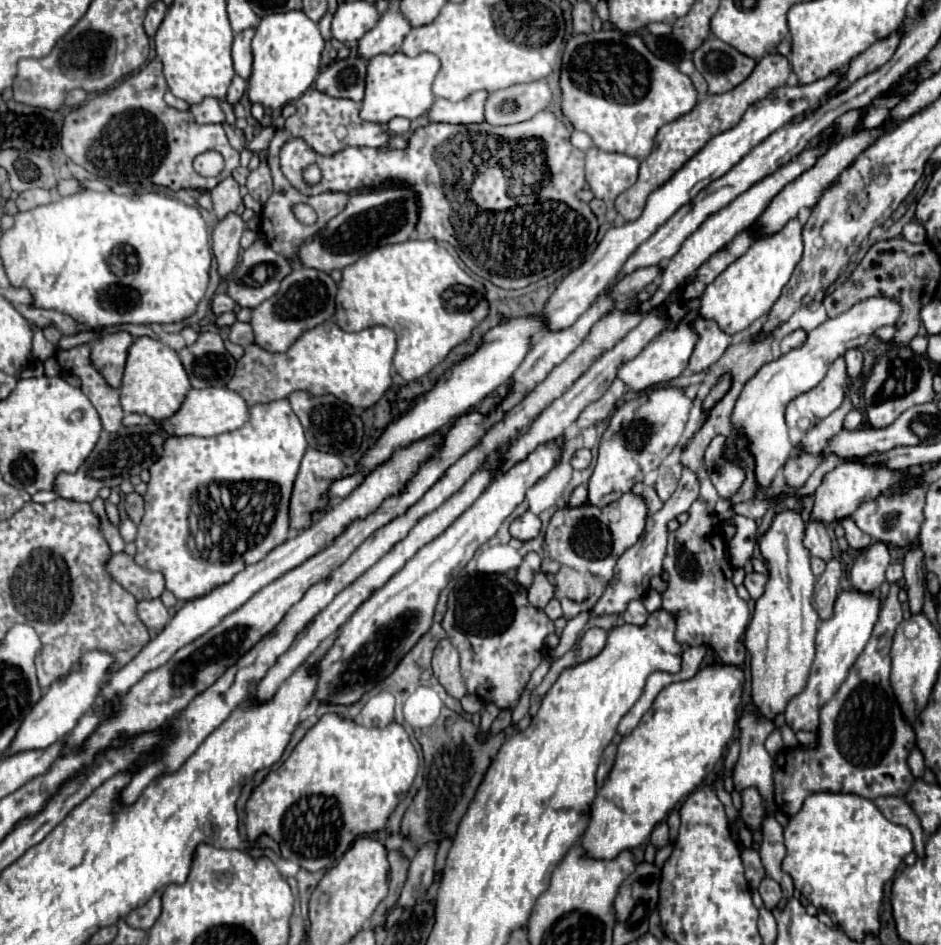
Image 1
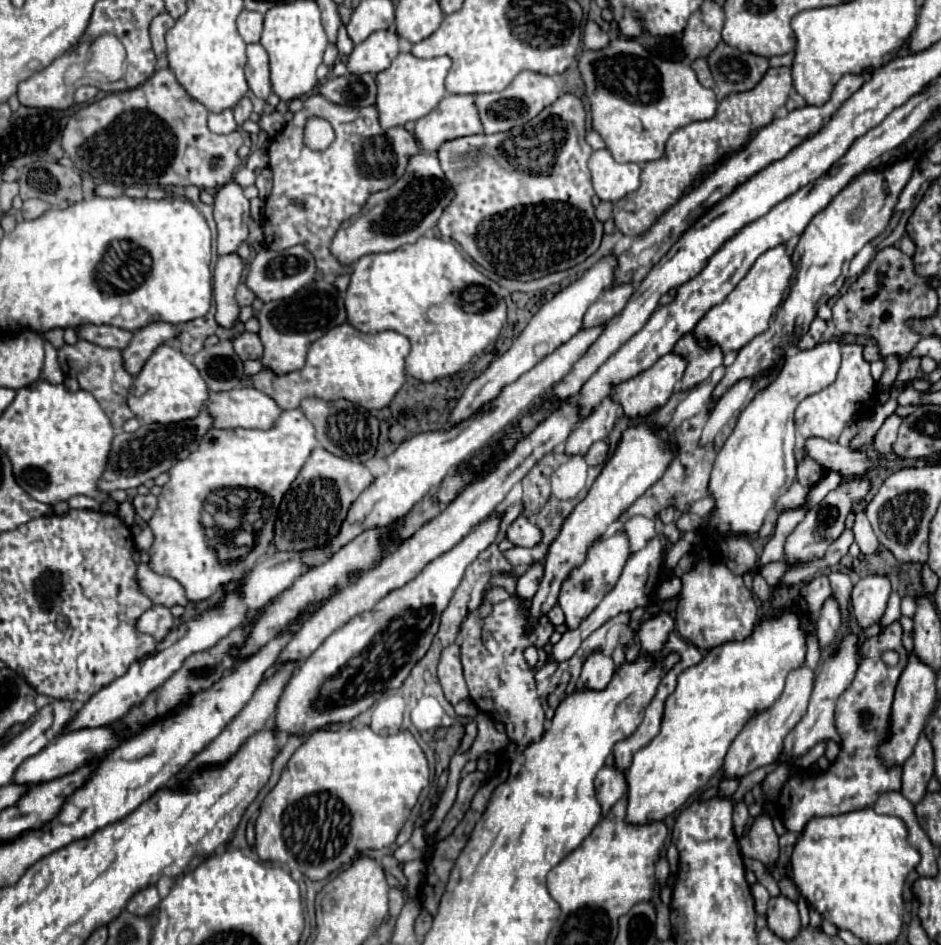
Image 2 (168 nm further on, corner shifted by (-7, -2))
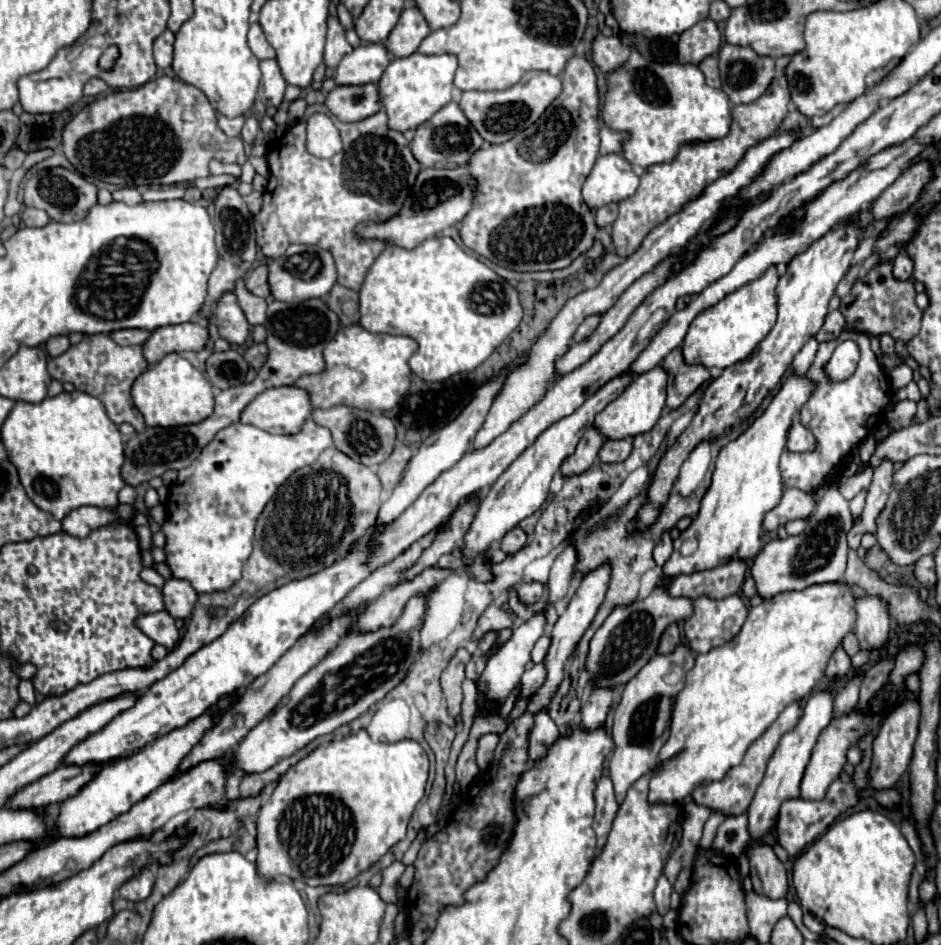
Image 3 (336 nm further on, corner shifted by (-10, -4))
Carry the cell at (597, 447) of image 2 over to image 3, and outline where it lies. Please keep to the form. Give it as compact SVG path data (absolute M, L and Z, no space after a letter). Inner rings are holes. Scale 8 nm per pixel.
M606 440L600 450L602 462L624 462L632 452L632 440Z

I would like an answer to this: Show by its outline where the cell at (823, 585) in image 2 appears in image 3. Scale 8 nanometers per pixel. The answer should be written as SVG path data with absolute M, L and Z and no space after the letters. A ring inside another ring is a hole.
M832 582L832 584L814 584L806 590L800 590L800 592L782 592L782 594L776 594L772 596L770 600L764 600L762 604L750 608L748 612L748 618L742 626L742 630L724 646L720 648L714 648L710 650L708 654L698 654L696 656L696 662L694 662L694 668L686 674L686 686L684 690L676 696L676 702L674 702L674 712L672 712L672 724L670 724L670 738L668 742L662 746L660 750L660 766L656 770L656 774L652 776L650 780L650 802L666 802L666 804L680 804L682 798L686 798L694 788L698 788L700 784L708 784L712 780L722 780L724 778L724 772L728 772L730 768L734 768L736 764L740 764L744 752L748 750L748 746L764 734L764 730L776 720L776 716L788 706L792 704L794 700L802 700L806 694L812 692L812 688L816 686L816 682L824 676L824 668L832 656L832 652L842 644L842 638L854 630L856 626L856 610L854 610L854 602L860 598L860 594L850 586L850 584L844 584L844 582Z

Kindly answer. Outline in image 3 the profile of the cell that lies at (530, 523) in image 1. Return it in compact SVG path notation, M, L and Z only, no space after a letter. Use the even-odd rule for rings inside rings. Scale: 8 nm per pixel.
M516 526L514 530L510 530L510 532L502 538L502 546L500 546L500 548L502 548L506 554L514 554L514 552L518 552L520 548L524 548L526 542L528 542L528 536L524 534L524 530L522 530L520 526Z

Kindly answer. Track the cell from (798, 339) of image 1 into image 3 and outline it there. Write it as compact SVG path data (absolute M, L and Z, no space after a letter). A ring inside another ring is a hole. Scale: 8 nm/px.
M834 310L834 312L828 312L820 332L816 334L818 342L824 342L824 340L836 340L840 336L840 332L846 328L846 320L844 320L844 314L840 310Z

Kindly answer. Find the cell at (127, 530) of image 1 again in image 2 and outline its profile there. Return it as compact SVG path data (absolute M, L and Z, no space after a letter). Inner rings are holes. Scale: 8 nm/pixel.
M143 526L141 532L137 536L133 536L133 542L135 542L137 550L149 550L153 544L153 534L151 534L149 526Z

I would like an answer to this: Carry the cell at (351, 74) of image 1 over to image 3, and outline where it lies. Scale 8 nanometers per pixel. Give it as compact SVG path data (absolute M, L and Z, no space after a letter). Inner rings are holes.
M374 84L364 86L336 86L326 94L326 106L338 120L364 120L376 114L380 104L380 94Z

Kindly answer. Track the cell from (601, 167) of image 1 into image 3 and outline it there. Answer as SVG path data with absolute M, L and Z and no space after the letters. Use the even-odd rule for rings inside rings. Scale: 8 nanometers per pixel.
M600 156L582 186L582 198L590 208L602 208L610 202L630 198L640 184L640 178L630 170L624 156Z

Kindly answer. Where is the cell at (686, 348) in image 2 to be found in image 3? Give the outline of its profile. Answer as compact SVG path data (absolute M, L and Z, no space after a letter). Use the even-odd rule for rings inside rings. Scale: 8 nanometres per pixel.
M680 348L670 352L664 358L662 368L668 372L668 398L666 408L676 410L684 400L694 394L706 380L710 380L710 372L704 366L688 366L682 358ZM678 384L678 388L676 388Z

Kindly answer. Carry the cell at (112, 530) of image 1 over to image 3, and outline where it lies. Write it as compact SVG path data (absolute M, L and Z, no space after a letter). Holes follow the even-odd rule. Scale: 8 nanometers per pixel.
M144 567L140 573L140 577L148 584L154 585L158 588L162 588L165 582L164 578L150 567Z

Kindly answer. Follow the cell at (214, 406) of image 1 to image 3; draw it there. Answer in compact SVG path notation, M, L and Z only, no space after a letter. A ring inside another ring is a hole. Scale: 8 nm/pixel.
M282 386L282 388L270 388L258 394L242 412L240 422L258 426L270 434L296 434L300 432L304 420L308 420L312 414L312 402L310 394L304 388L296 386Z

